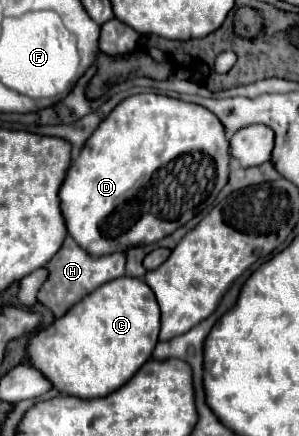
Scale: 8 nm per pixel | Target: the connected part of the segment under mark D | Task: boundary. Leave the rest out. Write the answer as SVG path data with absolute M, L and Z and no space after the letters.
M135 94L115 106L71 164L59 192L67 230L91 256L155 244L185 226L199 210L203 212L213 206L217 194L229 180L229 162L231 154L225 128L211 110L163 94Z

